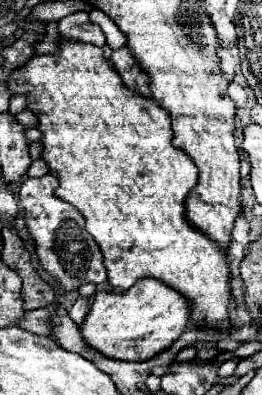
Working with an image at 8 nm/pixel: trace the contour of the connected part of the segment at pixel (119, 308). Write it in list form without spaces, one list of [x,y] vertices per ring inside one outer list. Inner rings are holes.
[[[141,279],[127,291],[97,291],[85,323],[79,327],[85,341],[111,359],[149,361],[187,329],[191,317],[189,301],[177,289],[157,281]]]

